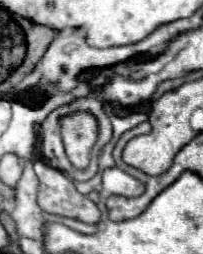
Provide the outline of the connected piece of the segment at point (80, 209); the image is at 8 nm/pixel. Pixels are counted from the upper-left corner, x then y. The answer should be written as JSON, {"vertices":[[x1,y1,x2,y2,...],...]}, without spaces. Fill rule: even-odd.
{"vertices":[[35,161,33,169,39,177,39,197,37,203,43,211,79,219,85,223,97,223,99,221,99,209,97,205,81,195,73,181,69,181,65,175,59,175,57,169,45,167,45,163]]}

